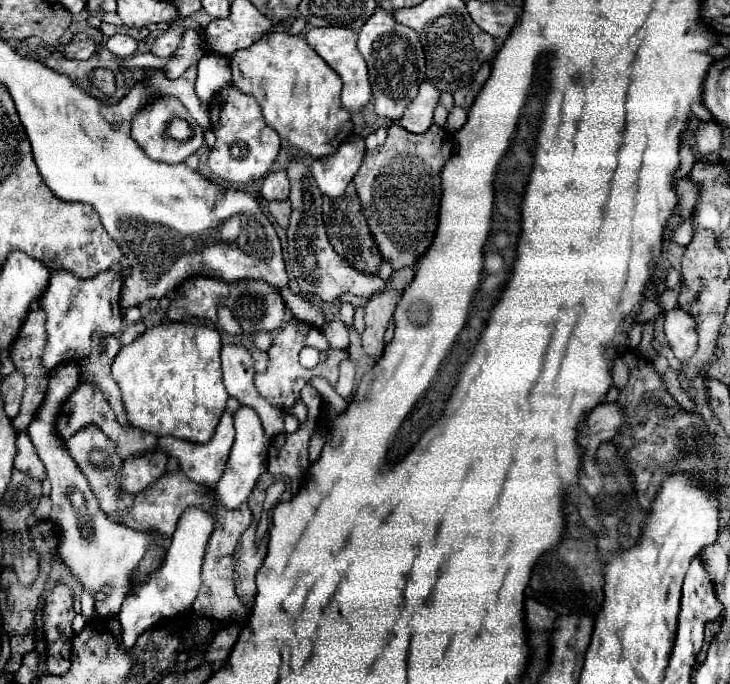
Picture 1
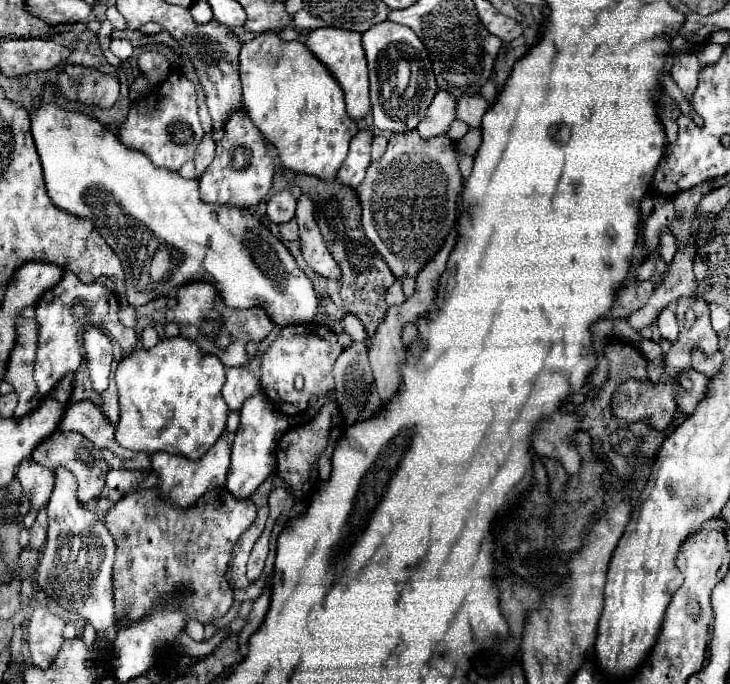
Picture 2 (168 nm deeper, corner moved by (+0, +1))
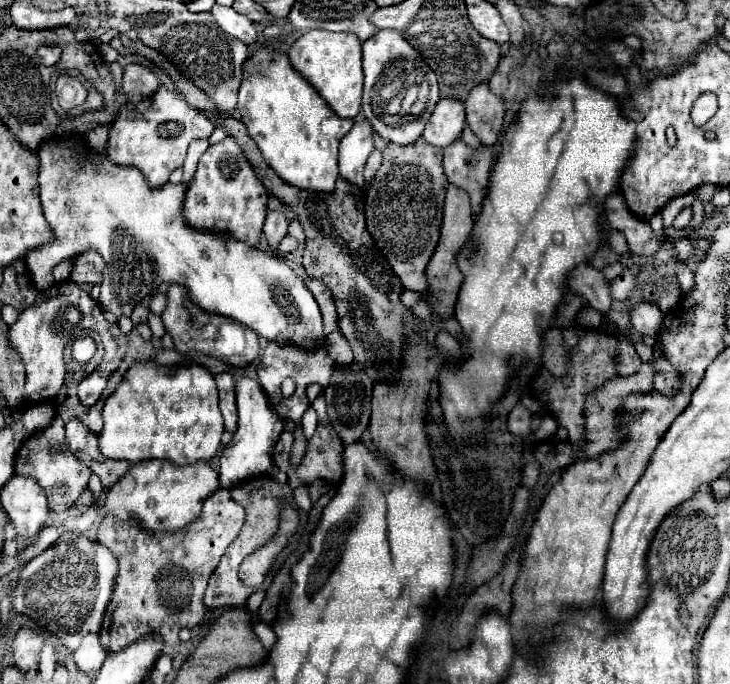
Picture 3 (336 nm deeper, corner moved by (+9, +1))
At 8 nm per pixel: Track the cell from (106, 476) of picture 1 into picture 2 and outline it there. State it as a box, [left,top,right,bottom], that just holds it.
[32,432,108,504]

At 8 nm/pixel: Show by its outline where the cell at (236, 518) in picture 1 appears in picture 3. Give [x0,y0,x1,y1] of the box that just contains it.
[97,488,245,658]

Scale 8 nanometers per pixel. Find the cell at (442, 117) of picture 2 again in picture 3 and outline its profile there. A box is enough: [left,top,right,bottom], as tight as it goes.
[423,98,465,148]

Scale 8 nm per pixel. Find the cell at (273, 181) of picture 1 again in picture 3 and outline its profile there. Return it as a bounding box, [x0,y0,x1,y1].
[263,212,289,254]

